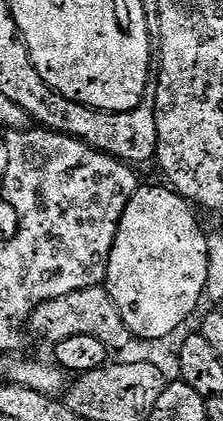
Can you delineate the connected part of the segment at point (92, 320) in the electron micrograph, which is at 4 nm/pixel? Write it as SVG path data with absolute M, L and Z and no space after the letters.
M104 286L79 289L75 293L67 293L67 297L47 301L34 309L33 314L29 316L27 327L39 338L46 339L49 345L67 341L67 337L95 337L103 341L103 345L109 348L110 352L117 353L131 342L127 325Z

